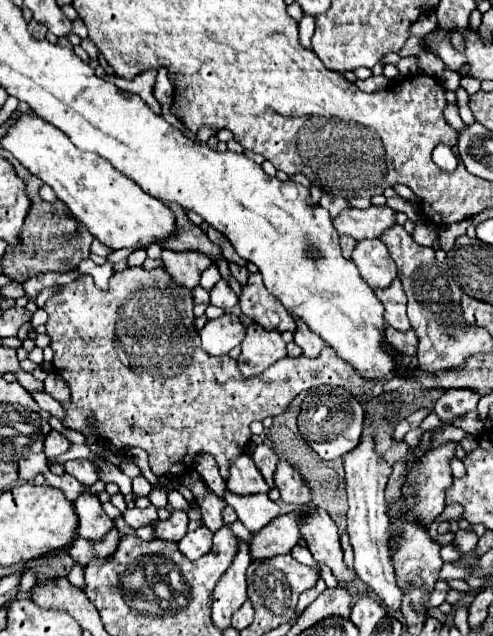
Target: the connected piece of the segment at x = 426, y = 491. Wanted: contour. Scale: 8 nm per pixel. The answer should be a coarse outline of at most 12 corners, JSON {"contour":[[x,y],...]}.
{"contour":[[444,442],[406,478],[410,520],[428,526],[444,510],[460,442]]}

